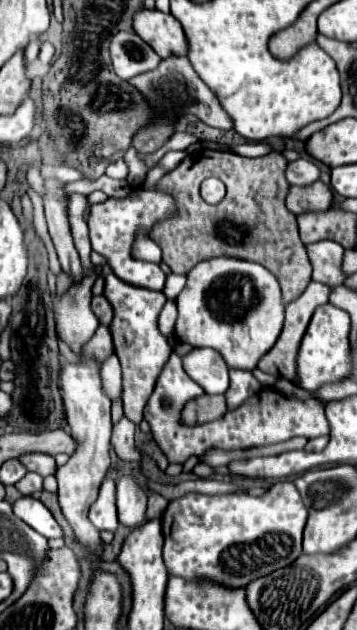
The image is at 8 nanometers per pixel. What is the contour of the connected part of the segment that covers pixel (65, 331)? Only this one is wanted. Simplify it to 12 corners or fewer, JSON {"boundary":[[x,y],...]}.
{"boundary":[[97,277],[52,294],[58,336],[72,352],[100,324],[90,310]]}

